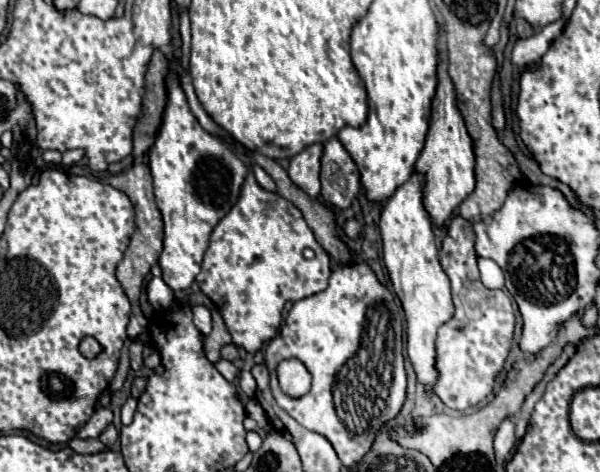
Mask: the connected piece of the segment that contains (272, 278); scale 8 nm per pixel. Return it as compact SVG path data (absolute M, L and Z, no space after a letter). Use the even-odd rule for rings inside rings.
M248 167L248 175L244 179L244 185L240 189L240 199L236 205L220 219L220 223L214 227L210 235L210 245L204 253L202 271L196 277L200 289L212 299L212 303L218 307L230 335L232 343L236 347L242 347L248 353L256 353L262 349L264 343L268 343L280 329L280 313L286 301L300 301L304 297L316 295L328 287L330 279L330 257L328 253L318 245L318 241L312 235L312 229L300 215L300 211L288 203L278 193L262 189L252 173L252 167ZM304 249L312 249L314 257L304 257Z

